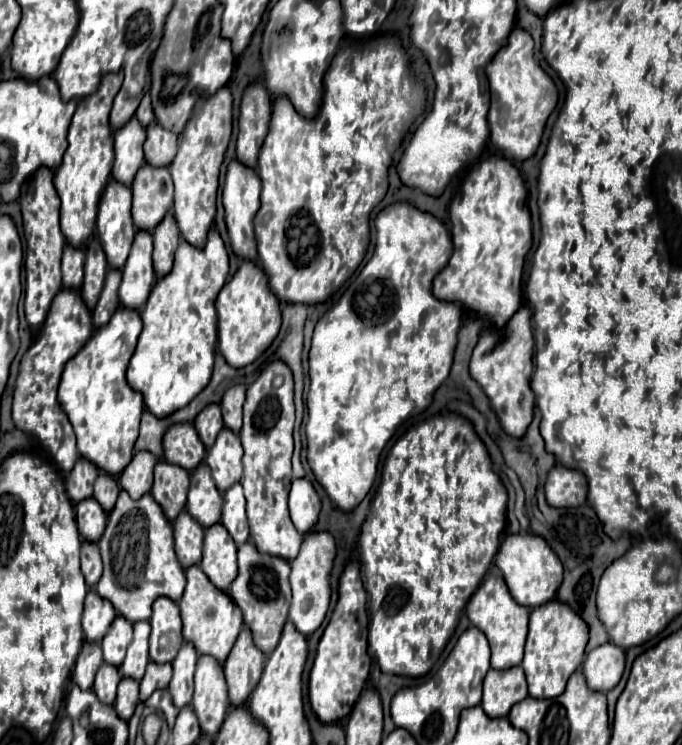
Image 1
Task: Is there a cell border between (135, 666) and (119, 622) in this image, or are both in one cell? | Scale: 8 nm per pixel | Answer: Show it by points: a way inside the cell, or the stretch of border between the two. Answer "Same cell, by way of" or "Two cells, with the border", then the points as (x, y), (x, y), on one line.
Two cells, with the border (119, 668), (121, 667), (121, 664), (124, 662), (127, 648), (131, 645), (133, 639), (132, 623)

